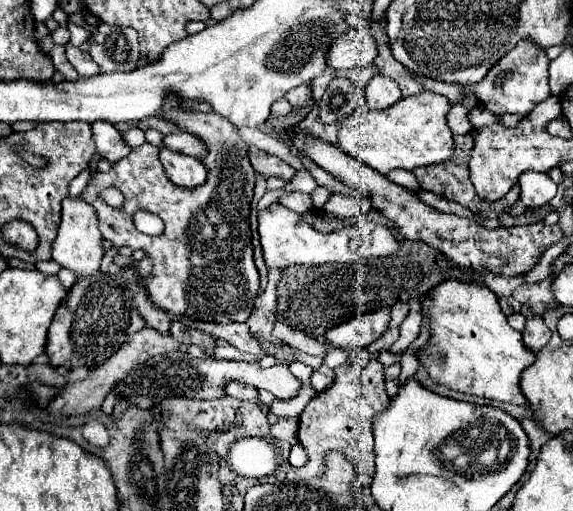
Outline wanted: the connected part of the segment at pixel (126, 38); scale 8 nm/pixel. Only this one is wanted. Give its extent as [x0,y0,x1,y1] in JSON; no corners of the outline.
[89,25,139,73]

